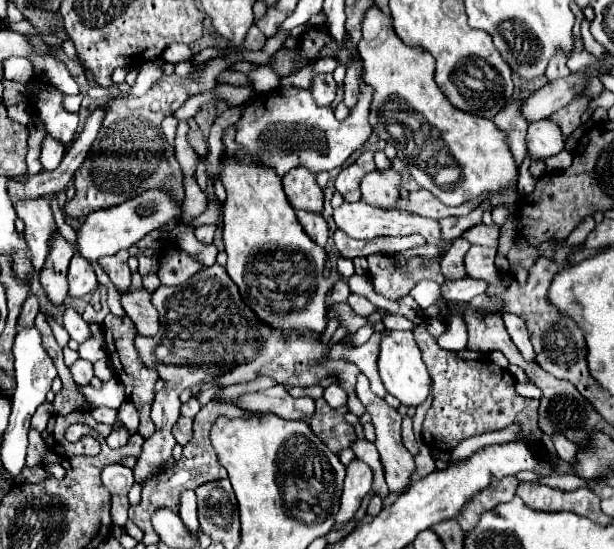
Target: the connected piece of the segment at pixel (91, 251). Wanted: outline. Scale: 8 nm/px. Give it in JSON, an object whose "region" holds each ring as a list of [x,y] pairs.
{"region":[[[161,188],[145,190],[145,194],[139,194],[137,198],[131,198],[129,202],[89,214],[85,218],[85,224],[77,232],[77,244],[79,244],[83,258],[99,260],[101,256],[117,254],[119,250],[127,250],[129,246],[139,242],[145,234],[165,226],[173,218],[181,220],[181,216],[183,216],[183,208],[179,202],[175,202],[175,198],[169,192],[165,192]]]}

